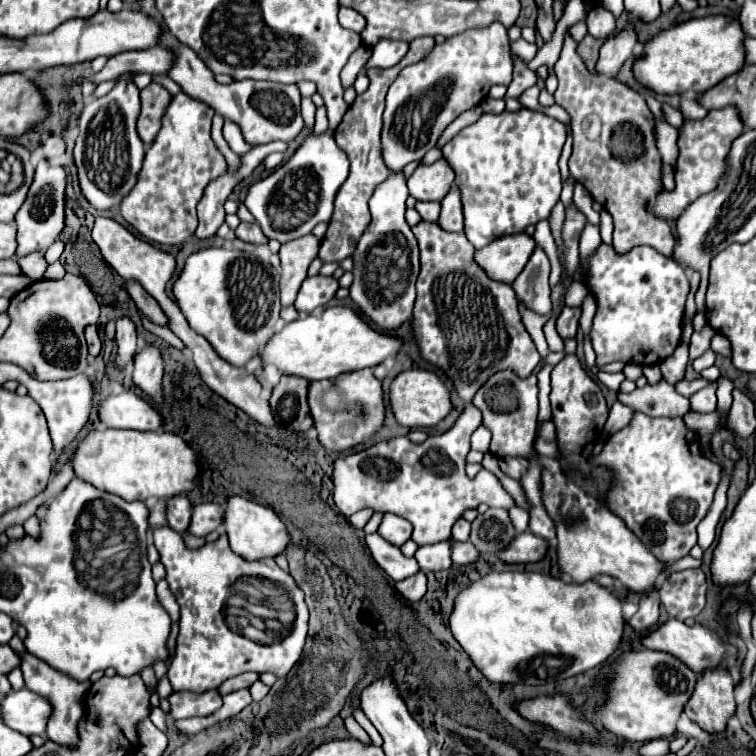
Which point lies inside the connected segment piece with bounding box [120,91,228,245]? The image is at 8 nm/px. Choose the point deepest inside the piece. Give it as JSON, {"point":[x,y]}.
{"point":[183,159]}

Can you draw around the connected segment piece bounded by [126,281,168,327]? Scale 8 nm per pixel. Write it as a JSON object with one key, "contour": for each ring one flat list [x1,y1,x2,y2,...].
{"contour":[[128,281,128,283,126,283,126,291,128,291,128,293,130,293,130,297,136,301,138,309,142,311,142,315,144,315,146,319,150,319,152,323,162,325,162,327,166,327,166,325,168,325,168,317,166,317,166,313,162,311,162,307,158,305,158,301,142,289,142,285,140,285,140,283]]}

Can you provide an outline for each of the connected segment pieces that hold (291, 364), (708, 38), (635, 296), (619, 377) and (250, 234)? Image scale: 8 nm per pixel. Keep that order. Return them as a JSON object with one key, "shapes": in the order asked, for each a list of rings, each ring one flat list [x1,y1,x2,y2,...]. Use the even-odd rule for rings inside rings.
{"shapes":[[[326,307,318,317,306,315,286,323,282,331,274,333,266,343,260,359,264,365,274,365,282,375,316,379,336,379,340,373,374,367,386,357,396,355,402,341,398,337,378,333,350,307]],[[710,15,702,19,688,19,670,29,656,33,644,45,644,55,634,61,634,79,660,93,660,95,680,95,694,91,702,95,706,89,720,83,726,75,740,71,742,59,742,27,736,19,724,15]],[[602,243,596,253,588,257,584,281,596,299,596,315,590,329,590,341,596,351,598,367,608,365,612,361,656,365,674,353,682,337,684,303,690,293,690,281,682,265,678,265,672,257,660,255,648,245,634,247,628,253,616,253,614,247]],[[600,371,600,373,598,373,598,379,600,379,608,389,618,391,620,383,622,383,626,377,624,377,624,373,606,373,606,371]],[[240,223,240,227,234,233,246,243,268,243,268,237,262,233,258,223]]]}

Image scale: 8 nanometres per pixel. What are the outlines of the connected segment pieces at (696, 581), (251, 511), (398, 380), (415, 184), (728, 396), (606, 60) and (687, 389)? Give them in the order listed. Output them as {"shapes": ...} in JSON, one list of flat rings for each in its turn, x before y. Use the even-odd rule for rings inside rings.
{"shapes":[[[700,569,678,571,666,577,658,593,668,615,678,621,686,621,704,609,706,577]],[[242,495,228,497,224,517,222,517,222,527,224,527,224,533,228,535,230,549,236,551,238,555,242,555,244,559,276,557,286,549,286,545,290,541,284,523,278,519,278,515,270,507,254,503]],[[408,369,408,371,398,373,394,377,394,381,390,383,390,407,392,407,392,413,398,421,398,425,434,427,450,413,452,403,450,403,450,391,446,389,446,385,438,379,438,375,434,371]],[[438,159,432,165,418,165,408,179,410,195,418,201,442,201,454,183,454,169,446,159]],[[720,377,718,379,718,391,716,391,716,395,718,395,718,409,720,411,728,411,730,409,730,405,732,405,732,383,726,379,726,377]],[[628,23,622,31,608,37,608,41,600,47,600,59,598,59,596,71,602,77,614,77,618,73,620,65,628,57,632,57,632,49,636,43,638,43,636,29,632,23]],[[704,378,695,379,692,381,682,380,681,382,675,385,676,391,678,393,682,393,682,395,686,395,686,397,690,397,692,393,696,393,700,389,703,389,707,385,709,385,711,381,708,381]]]}

